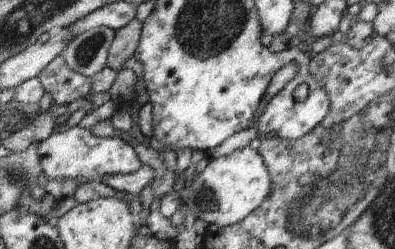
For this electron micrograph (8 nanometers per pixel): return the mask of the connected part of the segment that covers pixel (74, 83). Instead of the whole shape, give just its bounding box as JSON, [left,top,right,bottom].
[38,55,93,105]

